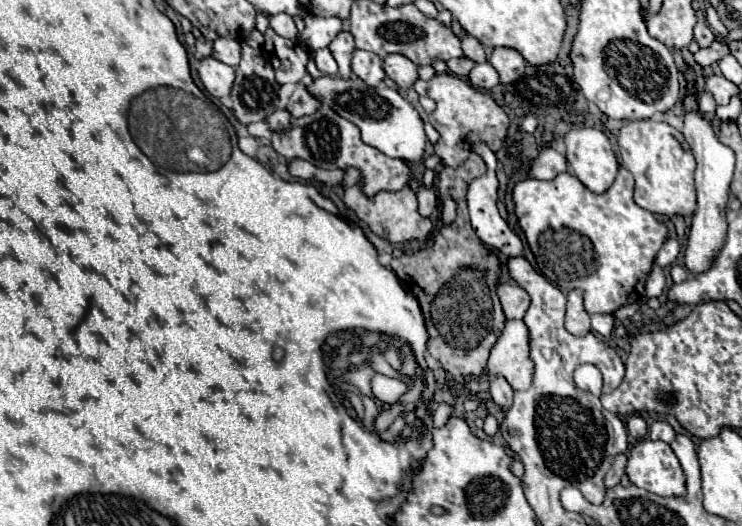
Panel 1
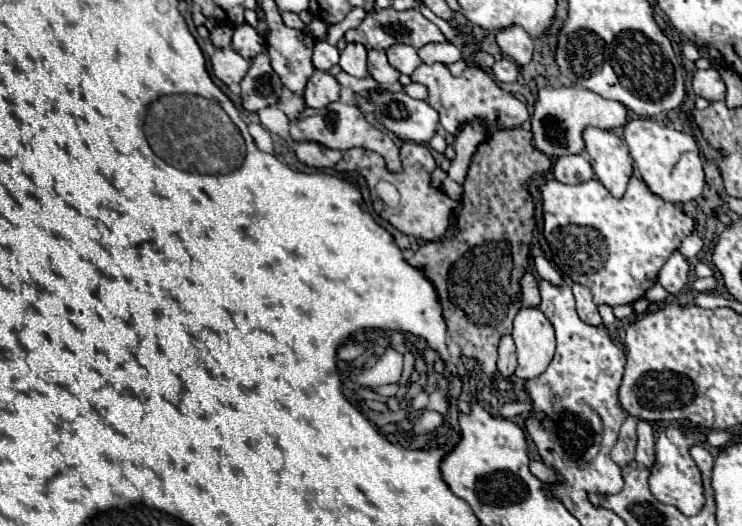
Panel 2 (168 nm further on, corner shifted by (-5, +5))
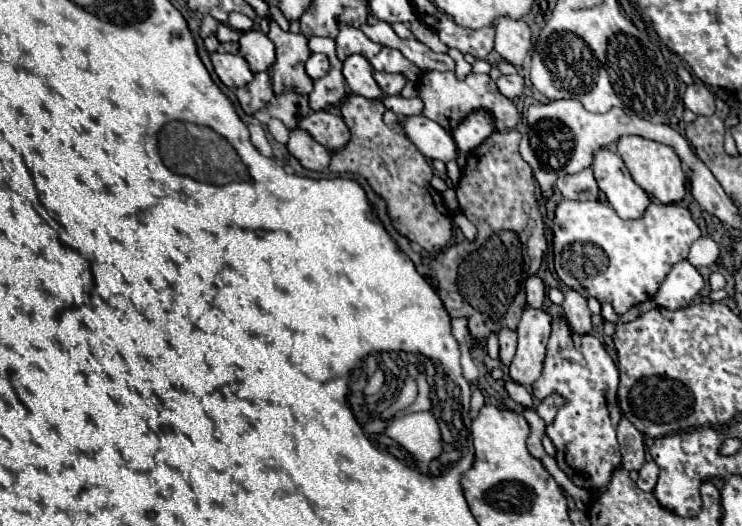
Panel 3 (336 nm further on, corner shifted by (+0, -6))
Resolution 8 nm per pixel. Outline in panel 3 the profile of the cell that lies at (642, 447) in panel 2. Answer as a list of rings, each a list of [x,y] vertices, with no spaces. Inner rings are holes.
[[[647,462],[641,470],[639,470],[639,480],[637,480],[637,486],[643,490],[643,492],[653,492],[655,484],[657,484],[657,476],[659,476],[659,468],[655,462]]]

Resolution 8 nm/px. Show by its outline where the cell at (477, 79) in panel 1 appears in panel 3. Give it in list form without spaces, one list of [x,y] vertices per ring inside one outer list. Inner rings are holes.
[[[513,74],[513,76],[501,76],[497,80],[497,88],[503,96],[507,98],[517,98],[523,94],[523,78],[519,74]]]

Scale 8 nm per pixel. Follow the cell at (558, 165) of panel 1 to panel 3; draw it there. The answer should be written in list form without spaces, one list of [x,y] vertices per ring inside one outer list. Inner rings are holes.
[[[585,168],[573,176],[563,176],[561,180],[557,180],[557,188],[569,200],[597,200],[599,198],[599,186],[593,178],[591,168]]]

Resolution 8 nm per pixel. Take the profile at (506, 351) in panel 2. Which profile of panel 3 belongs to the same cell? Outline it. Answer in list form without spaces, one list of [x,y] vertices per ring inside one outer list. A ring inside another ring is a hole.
[[[501,328],[499,330],[499,344],[501,344],[501,360],[505,366],[511,364],[515,356],[515,346],[517,346],[517,332],[511,328]]]

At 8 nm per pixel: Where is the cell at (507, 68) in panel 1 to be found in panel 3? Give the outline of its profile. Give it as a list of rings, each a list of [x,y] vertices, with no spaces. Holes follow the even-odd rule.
[[[501,16],[495,24],[495,52],[511,62],[513,66],[523,66],[527,50],[531,48],[531,30],[529,24],[521,20],[513,20],[509,16]]]

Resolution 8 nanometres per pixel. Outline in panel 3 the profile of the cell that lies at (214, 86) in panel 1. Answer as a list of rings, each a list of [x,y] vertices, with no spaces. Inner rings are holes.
[[[211,54],[211,62],[215,66],[217,76],[221,78],[221,82],[229,88],[233,86],[245,86],[249,84],[249,80],[253,80],[253,72],[249,70],[247,60],[241,54]]]

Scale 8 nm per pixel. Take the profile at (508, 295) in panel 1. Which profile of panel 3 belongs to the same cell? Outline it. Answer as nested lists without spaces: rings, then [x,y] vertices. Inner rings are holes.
[[[531,276],[525,282],[525,292],[527,292],[527,304],[531,308],[543,308],[545,306],[545,298],[547,298],[547,290],[545,284],[539,276]]]

